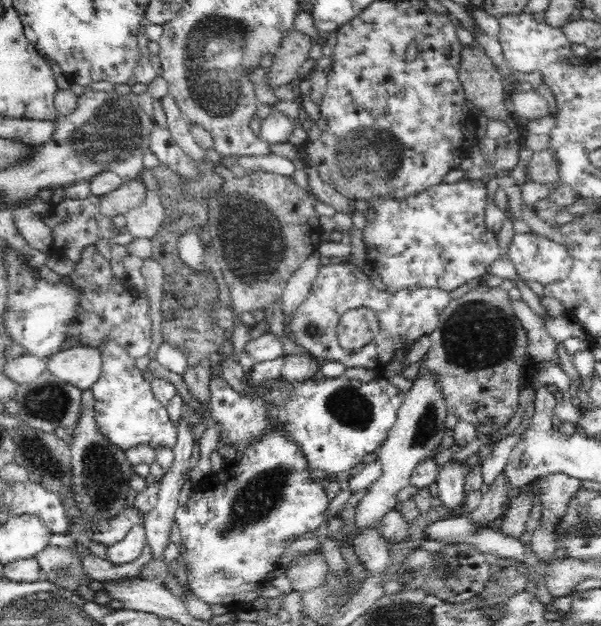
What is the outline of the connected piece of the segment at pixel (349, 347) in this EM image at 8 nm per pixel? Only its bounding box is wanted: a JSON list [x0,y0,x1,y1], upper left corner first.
[338,310,380,355]

